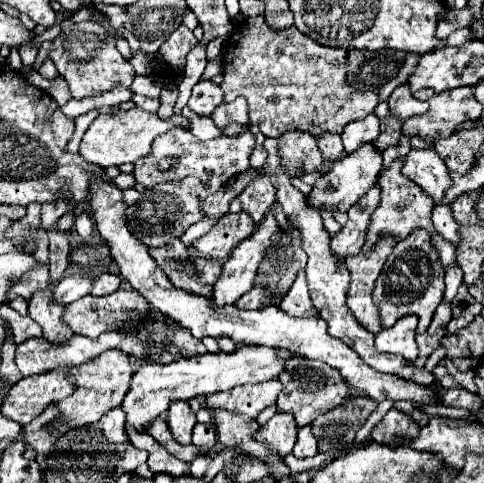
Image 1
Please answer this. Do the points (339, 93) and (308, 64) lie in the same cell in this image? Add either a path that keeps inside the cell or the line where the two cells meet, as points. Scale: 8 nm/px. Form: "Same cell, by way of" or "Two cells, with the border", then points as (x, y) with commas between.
Same cell, by way of (339, 92), (311, 80)

